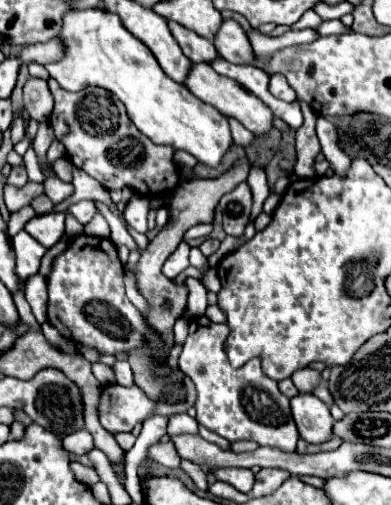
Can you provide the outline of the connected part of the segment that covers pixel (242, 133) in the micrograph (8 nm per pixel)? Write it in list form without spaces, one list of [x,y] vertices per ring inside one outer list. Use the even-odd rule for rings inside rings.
[[[228,116],[228,124],[230,124],[230,132],[232,132],[232,140],[236,142],[236,144],[240,144],[240,146],[246,146],[246,144],[250,144],[252,142],[252,138],[254,138],[254,134],[250,132],[250,130],[246,130],[236,118],[230,118]]]

